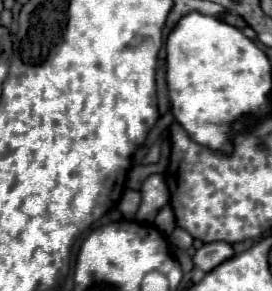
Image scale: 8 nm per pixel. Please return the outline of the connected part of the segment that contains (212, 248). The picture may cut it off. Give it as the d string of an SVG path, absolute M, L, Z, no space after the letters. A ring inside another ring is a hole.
M219 241L219 243L207 243L201 249L197 249L197 253L193 255L193 263L195 267L209 273L211 269L215 269L217 265L221 265L231 257L233 257L233 247L229 243Z

